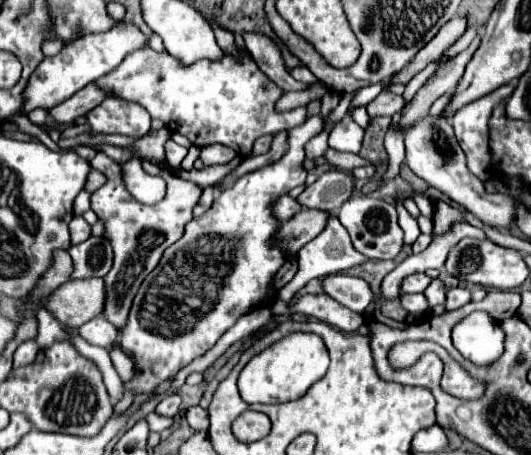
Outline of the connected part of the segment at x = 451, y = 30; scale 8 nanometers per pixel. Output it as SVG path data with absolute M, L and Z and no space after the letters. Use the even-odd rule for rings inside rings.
M456 17L452 21L448 21L440 31L438 35L418 51L418 55L414 57L414 61L410 63L410 67L406 67L400 75L396 75L390 83L408 83L412 79L414 73L418 73L420 69L424 69L432 59L436 59L448 45L452 45L462 33L466 31L466 21L462 17Z

